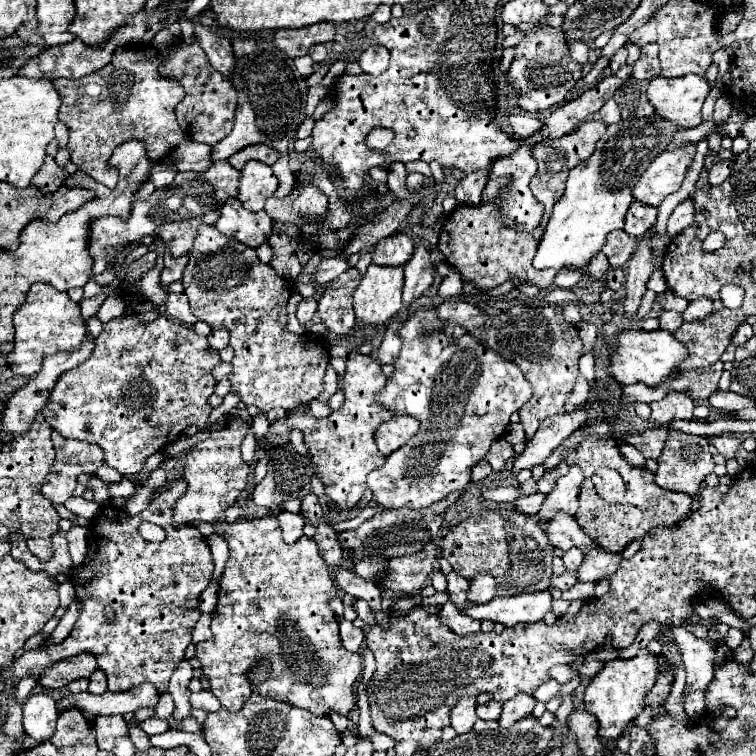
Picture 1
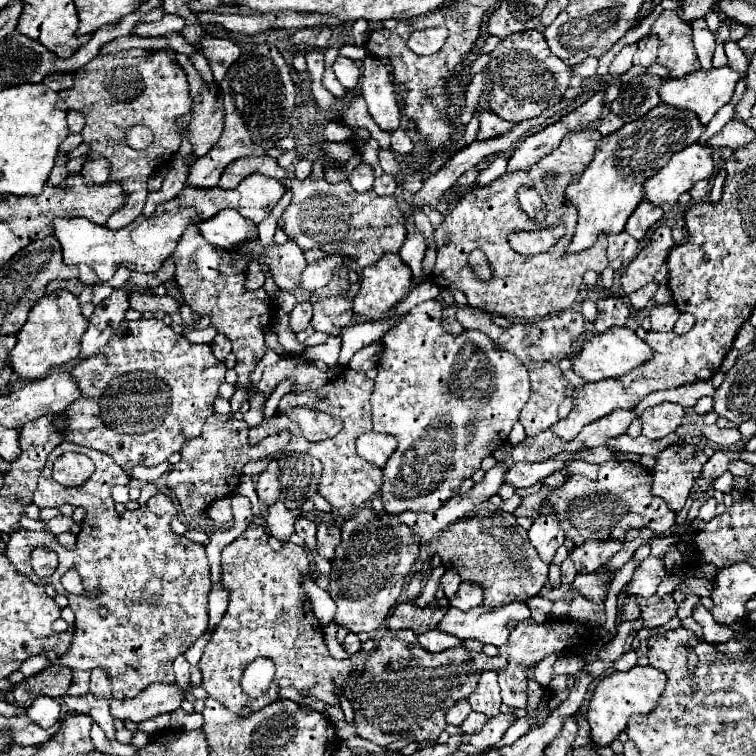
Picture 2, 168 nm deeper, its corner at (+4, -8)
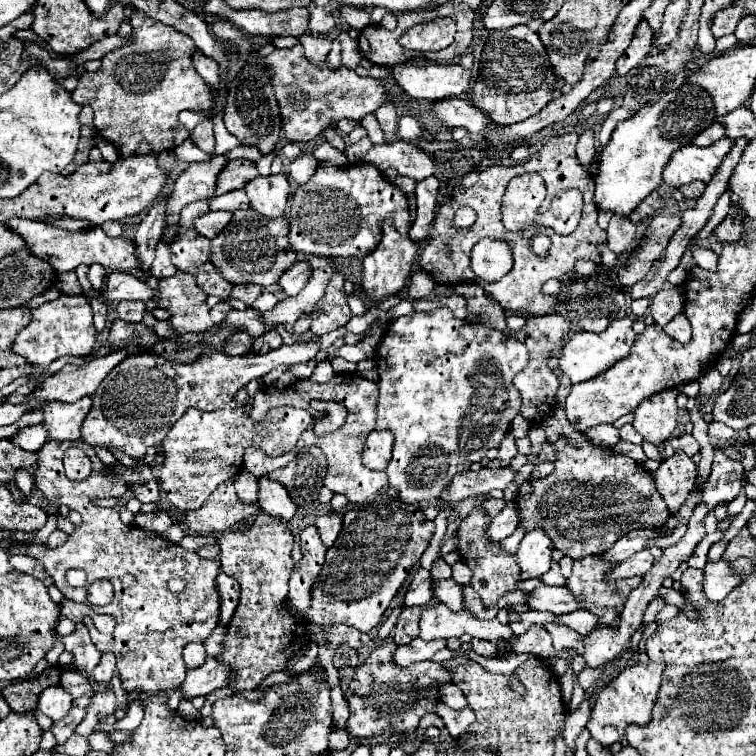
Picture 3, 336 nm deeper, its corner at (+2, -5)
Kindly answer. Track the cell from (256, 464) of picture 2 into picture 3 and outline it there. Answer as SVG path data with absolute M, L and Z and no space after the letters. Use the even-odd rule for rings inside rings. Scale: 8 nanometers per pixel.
M358 374L336 375L332 381L328 383L314 383L310 379L306 381L294 381L292 385L284 387L284 389L276 389L276 387L268 387L264 385L256 395L254 395L254 407L252 407L252 417L256 421L260 421L268 409L272 407L280 407L280 405L292 405L292 407L300 407L304 405L304 401L312 401L312 399L322 399L322 401L340 401L346 411L346 423L328 435L314 435L312 431L306 431L296 447L288 454L271 457L265 455L261 450L254 448L247 449L244 454L244 467L254 473L254 476L260 478L269 472L286 466L300 449L316 445L322 449L322 453L328 457L328 489L332 493L342 493L348 497L348 501L353 504L366 502L366 498L370 498L377 494L382 487L388 485L388 477L384 471L370 471L368 467L364 467L362 463L362 449L366 443L366 437L370 435L370 431L374 431L376 425L376 403L378 403L378 385L376 382L368 380L364 377L357 377Z

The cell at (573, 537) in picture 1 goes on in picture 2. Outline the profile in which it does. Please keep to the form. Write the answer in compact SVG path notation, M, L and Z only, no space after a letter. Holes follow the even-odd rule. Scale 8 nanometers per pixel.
M586 540L580 546L574 546L568 552L568 558L574 562L578 574L590 574L602 566L610 556L622 548L618 540Z

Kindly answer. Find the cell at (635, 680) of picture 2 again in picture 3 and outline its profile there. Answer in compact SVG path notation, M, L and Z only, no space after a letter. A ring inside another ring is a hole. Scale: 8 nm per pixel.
M638 663L638 665L626 667L610 685L606 685L600 691L596 705L590 713L590 721L586 725L598 743L602 743L604 747L610 747L612 743L624 737L624 731L628 725L648 725L650 723L650 713L656 703L662 671L664 671L664 663L646 663L646 665Z

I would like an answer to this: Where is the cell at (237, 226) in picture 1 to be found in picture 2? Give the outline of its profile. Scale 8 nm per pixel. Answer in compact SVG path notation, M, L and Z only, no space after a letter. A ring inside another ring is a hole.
M224 210L212 216L212 220L204 220L198 224L204 238L222 250L236 250L244 242L252 242L258 238L258 228L250 220L238 214L238 210Z

